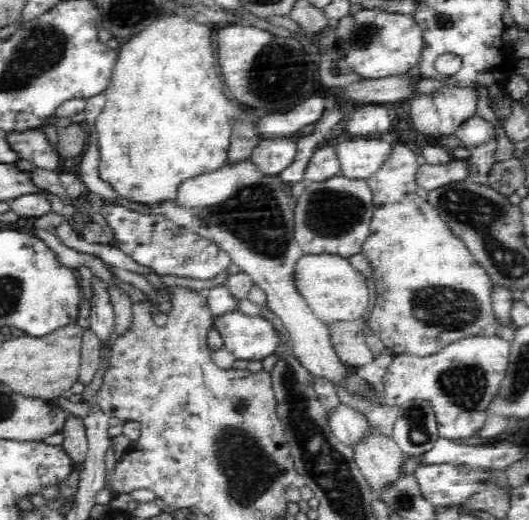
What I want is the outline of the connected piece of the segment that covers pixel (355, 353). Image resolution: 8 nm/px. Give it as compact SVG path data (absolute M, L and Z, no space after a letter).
M361 321L335 322L328 326L330 340L339 358L347 365L361 367L375 359L366 346Z

